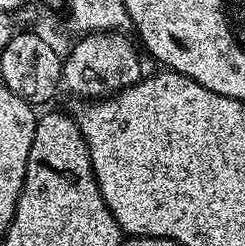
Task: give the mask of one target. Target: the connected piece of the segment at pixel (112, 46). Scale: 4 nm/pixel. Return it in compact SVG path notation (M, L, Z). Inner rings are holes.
M109 32L77 37L76 43L69 48L68 54L66 50L62 58L63 89L84 98L80 100L99 100L139 82L145 77L146 69L144 70L143 64L140 63L141 51L137 43L131 37L128 39L128 36L124 32Z

